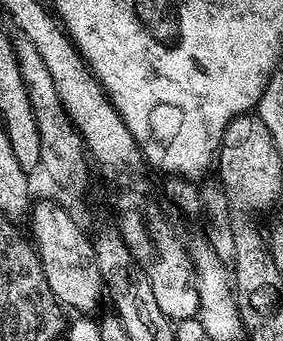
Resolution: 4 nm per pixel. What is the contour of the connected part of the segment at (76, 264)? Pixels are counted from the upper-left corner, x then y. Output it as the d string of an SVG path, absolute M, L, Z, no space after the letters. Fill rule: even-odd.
M33 200L30 205L31 213L30 240L40 256L42 271L46 275L46 283L50 283L50 291L54 291L56 300L69 310L92 311L88 309L94 308L96 300L102 297L102 282L92 246L93 238L82 227L78 227L54 201Z

